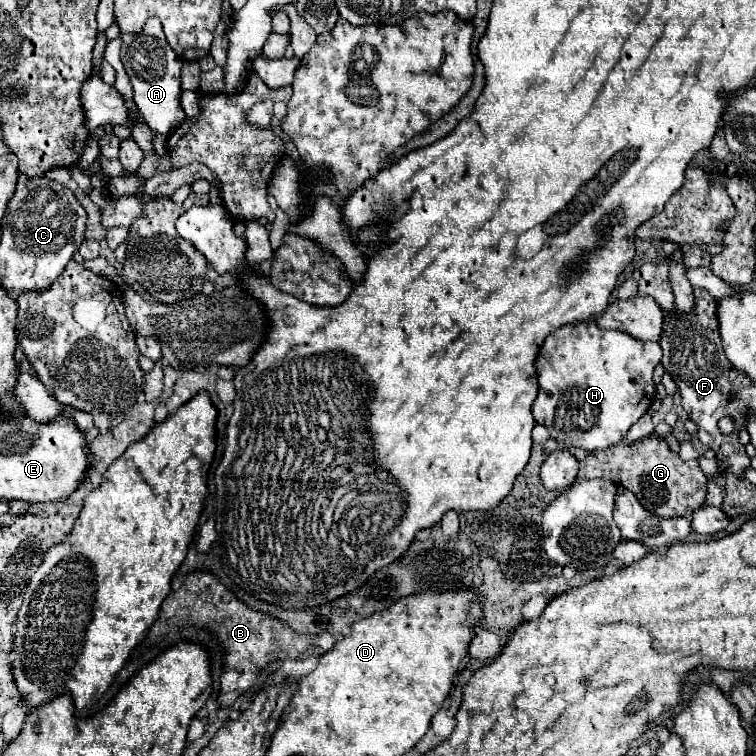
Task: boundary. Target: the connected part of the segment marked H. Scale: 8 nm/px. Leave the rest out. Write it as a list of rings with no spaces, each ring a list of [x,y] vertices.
[[[578,321],[562,325],[542,345],[538,355],[538,397],[532,405],[534,419],[546,425],[550,437],[558,443],[574,443],[588,451],[606,449],[626,439],[630,427],[650,409],[656,385],[652,381],[652,371],[660,363],[662,349],[658,343],[642,343],[622,331],[600,329],[594,321]]]

